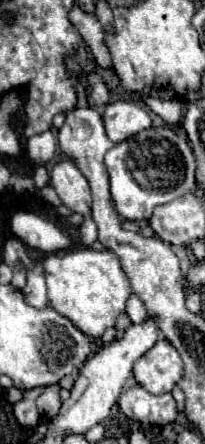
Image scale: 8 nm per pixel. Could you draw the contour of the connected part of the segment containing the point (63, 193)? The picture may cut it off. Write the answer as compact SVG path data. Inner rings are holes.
M72 160L58 162L50 172L50 182L64 206L82 216L90 216L90 186Z

